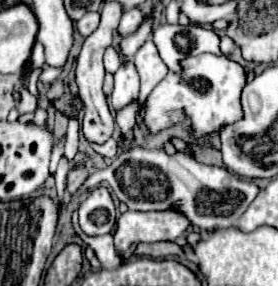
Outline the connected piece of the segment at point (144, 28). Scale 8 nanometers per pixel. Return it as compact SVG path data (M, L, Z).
M148 17L148 19L140 25L140 29L138 29L136 33L126 35L126 37L122 39L122 43L120 43L120 53L126 57L126 61L130 61L130 59L134 57L134 53L144 45L144 41L146 41L148 35L150 35L150 31L152 31L152 17Z

